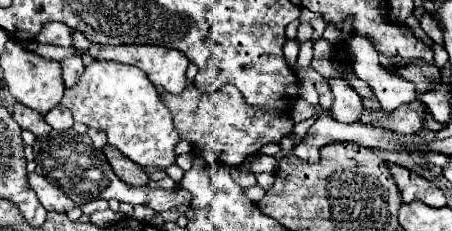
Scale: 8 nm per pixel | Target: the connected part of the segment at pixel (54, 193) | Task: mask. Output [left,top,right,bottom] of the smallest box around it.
[28,174,74,212]

